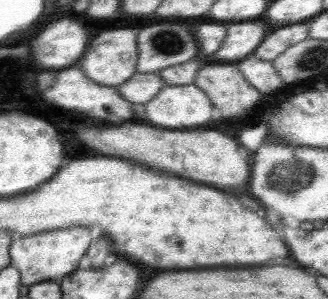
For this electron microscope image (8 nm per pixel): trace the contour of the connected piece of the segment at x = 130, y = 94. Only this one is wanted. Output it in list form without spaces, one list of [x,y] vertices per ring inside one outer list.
[[[135,71],[125,82],[116,87],[119,95],[131,104],[145,104],[164,87],[158,73],[138,73]]]

